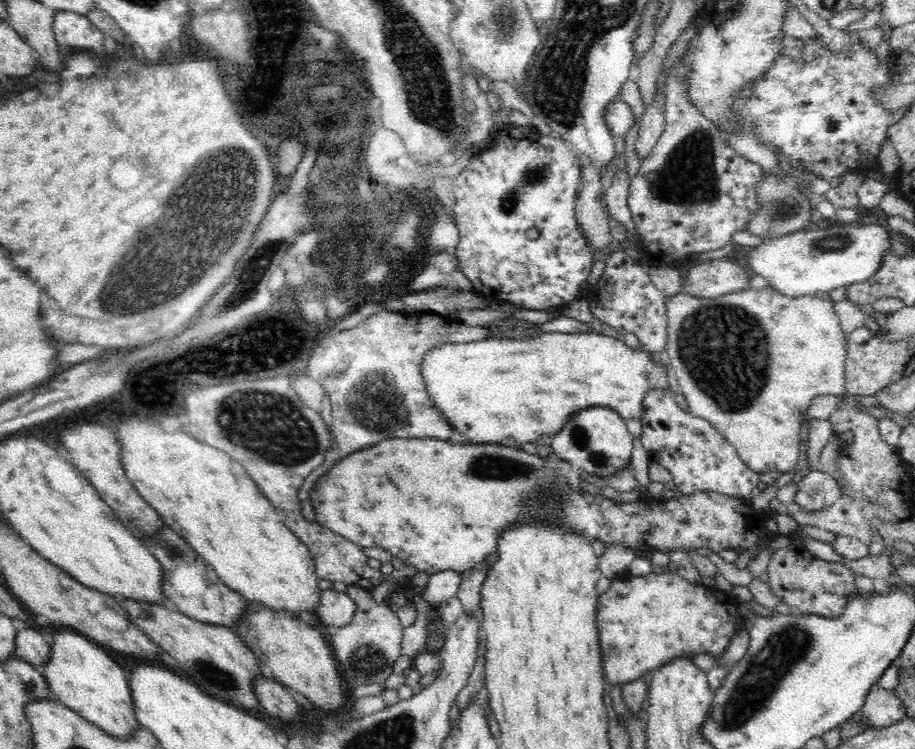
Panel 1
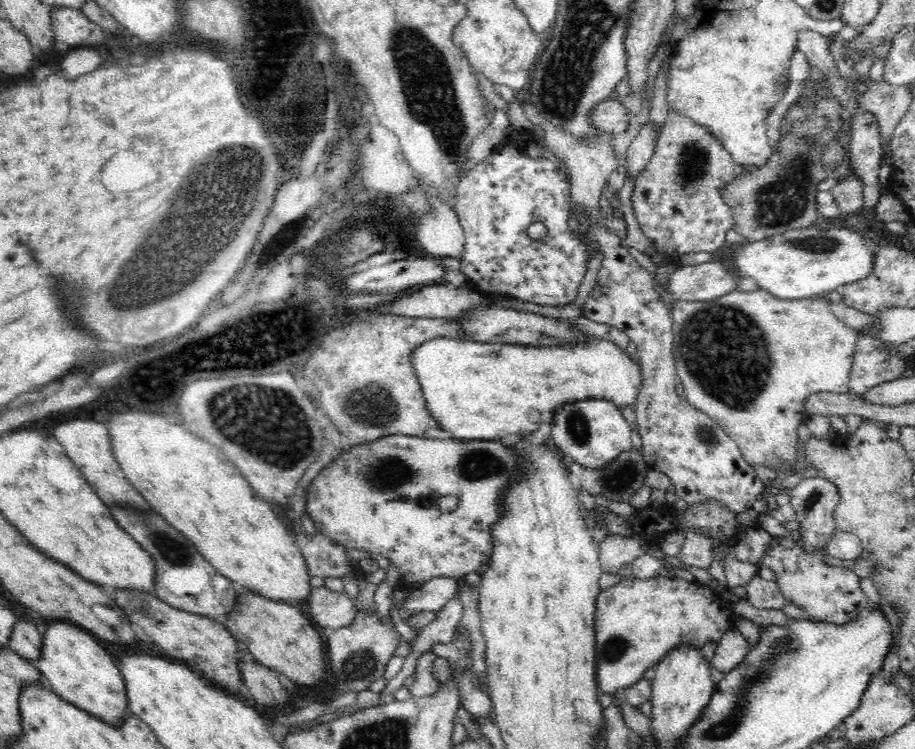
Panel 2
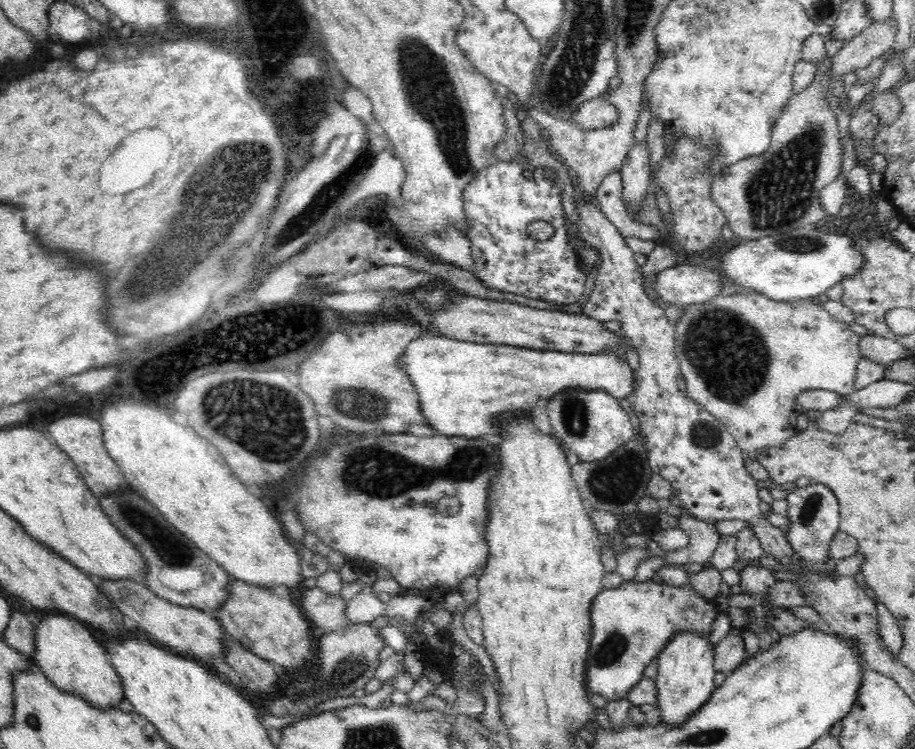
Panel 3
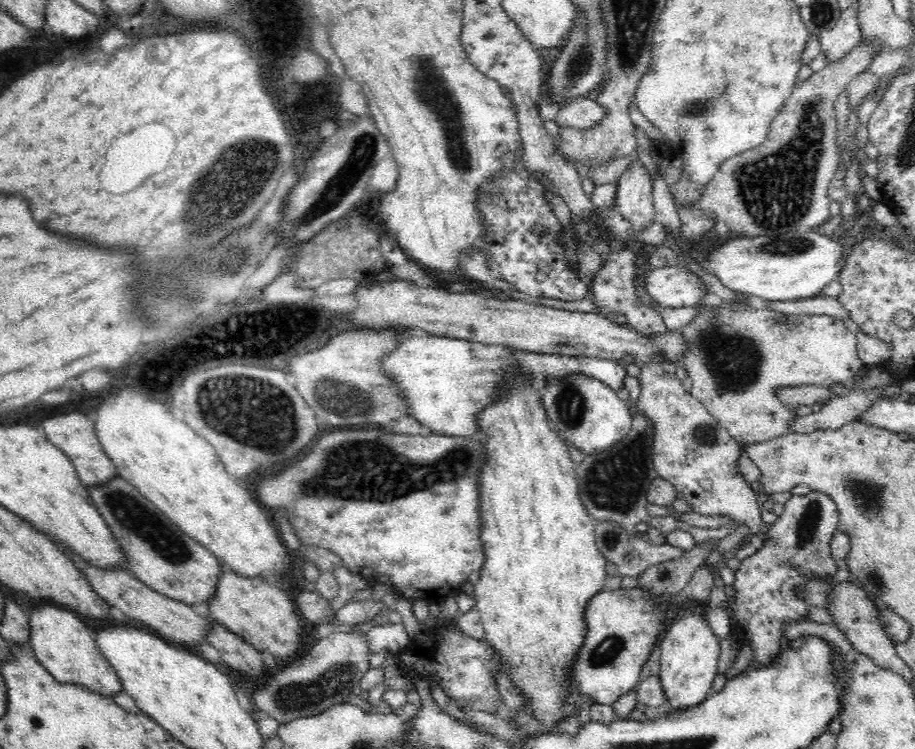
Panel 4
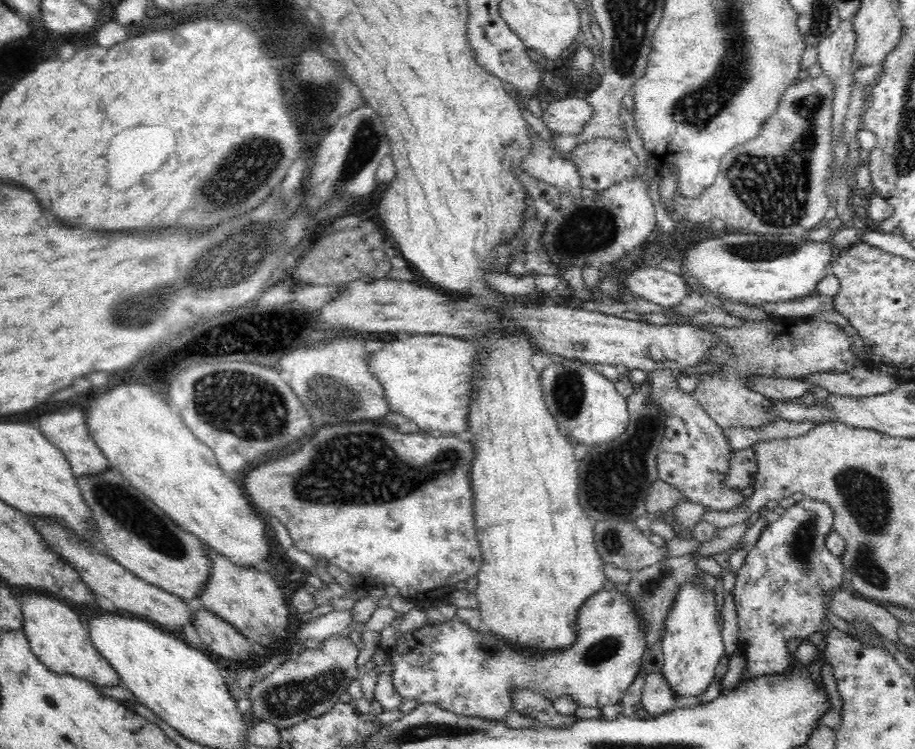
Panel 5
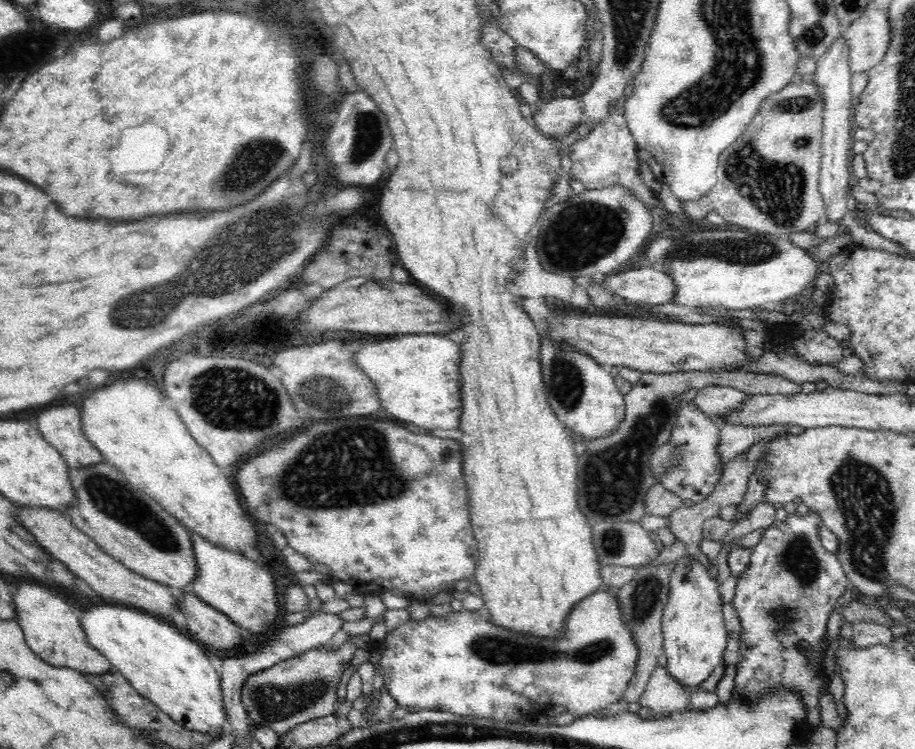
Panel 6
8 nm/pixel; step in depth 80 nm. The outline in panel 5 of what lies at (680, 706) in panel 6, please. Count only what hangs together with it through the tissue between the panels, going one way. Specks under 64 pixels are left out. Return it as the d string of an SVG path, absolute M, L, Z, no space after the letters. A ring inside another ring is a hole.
M656 672L646 674L644 690L642 690L641 702L650 714L656 716L676 708L676 695L670 689L664 673Z

